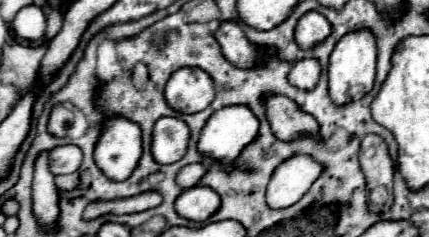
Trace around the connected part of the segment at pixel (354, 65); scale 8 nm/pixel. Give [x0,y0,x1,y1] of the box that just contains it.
[330,30,376,106]

